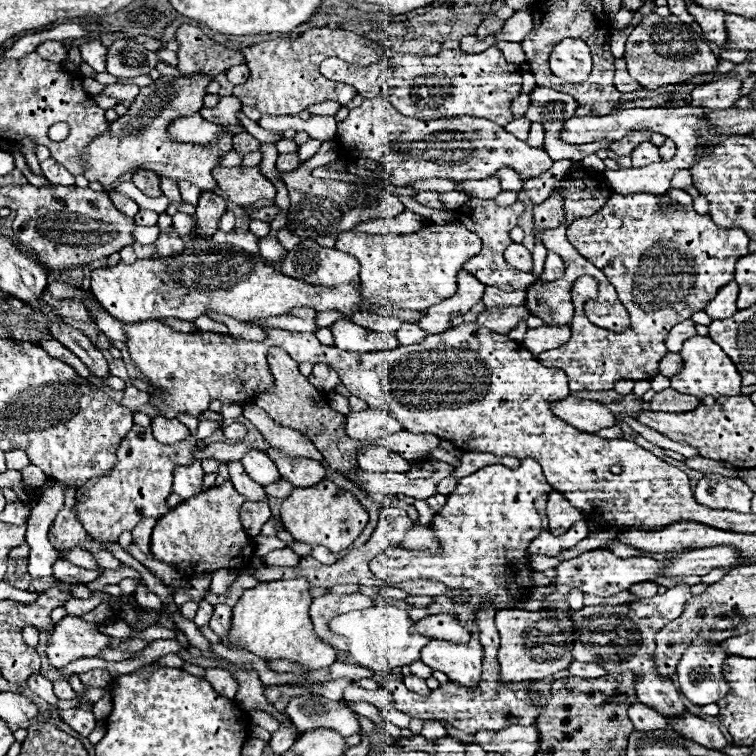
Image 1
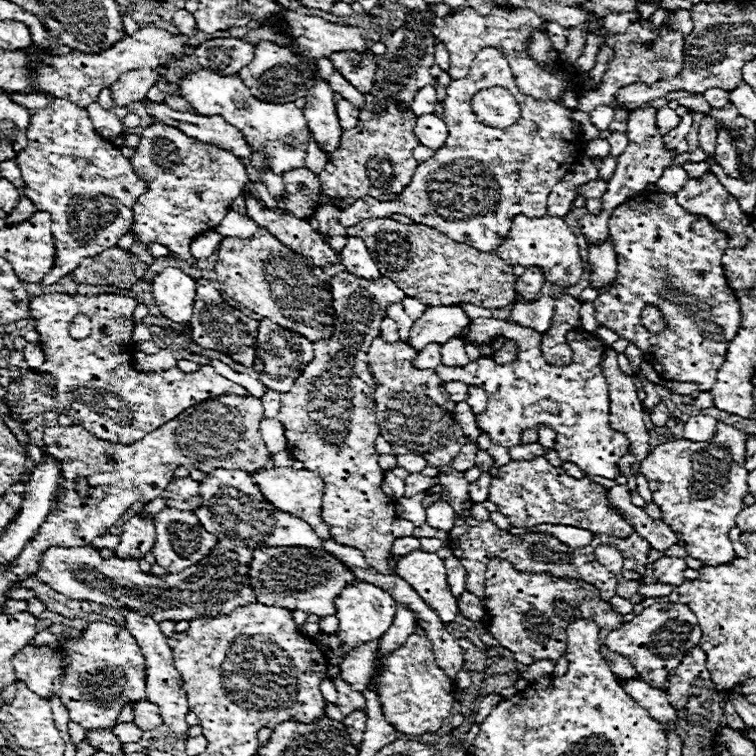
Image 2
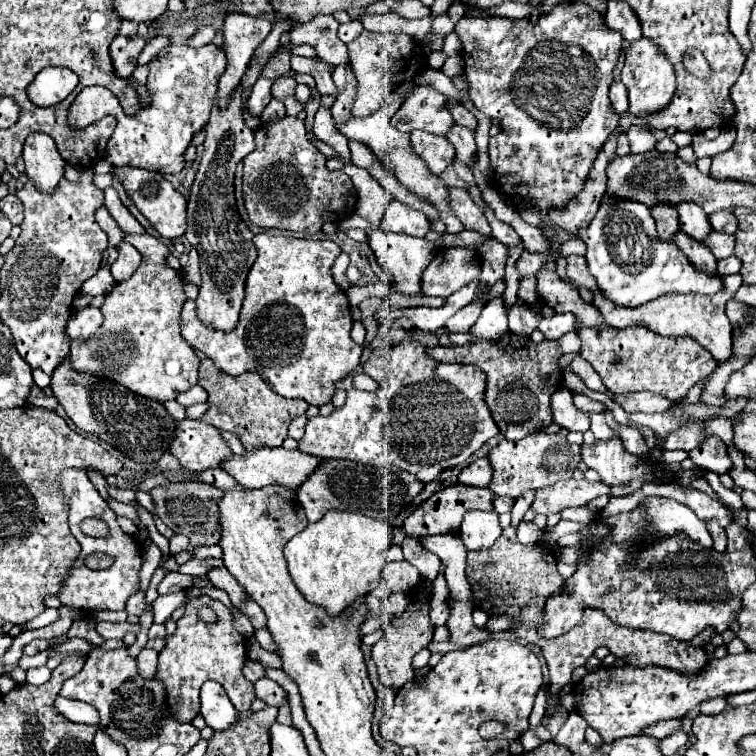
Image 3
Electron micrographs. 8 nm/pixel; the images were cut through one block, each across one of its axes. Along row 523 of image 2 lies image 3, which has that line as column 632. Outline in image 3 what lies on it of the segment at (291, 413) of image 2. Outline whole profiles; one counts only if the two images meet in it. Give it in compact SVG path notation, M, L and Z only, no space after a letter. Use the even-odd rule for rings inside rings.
M628 326L628 328L582 328L578 330L582 340L580 356L592 364L600 374L604 386L614 394L632 394L640 390L662 394L664 398L676 402L702 378L706 378L712 368L716 368L714 356L692 338L672 338L660 336L648 326Z

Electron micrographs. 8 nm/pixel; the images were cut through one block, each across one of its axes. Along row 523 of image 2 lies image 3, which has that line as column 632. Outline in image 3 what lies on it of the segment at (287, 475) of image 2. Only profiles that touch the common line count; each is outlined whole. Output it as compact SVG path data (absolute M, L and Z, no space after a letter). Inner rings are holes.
M568 256L566 258L566 274L568 278L578 286L578 288L588 288L594 294L594 306L598 308L604 324L614 326L614 328L626 328L628 324L644 324L652 328L654 332L662 336L688 336L698 340L718 362L724 362L732 354L732 326L724 314L724 306L730 298L734 298L734 292L742 286L742 276L740 274L730 274L724 276L724 292L718 292L716 296L696 296L696 294L668 294L660 296L656 300L650 300L648 304L642 304L638 308L624 308L614 304L612 300L604 298L600 288L596 286L596 278L588 272L588 264L584 256Z

